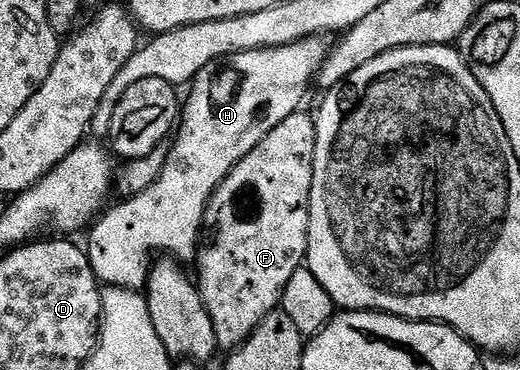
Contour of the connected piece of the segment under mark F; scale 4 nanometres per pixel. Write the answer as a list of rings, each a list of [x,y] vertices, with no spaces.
[[[300,110],[285,118],[281,126],[274,128],[250,154],[241,158],[207,203],[203,227],[207,232],[211,231],[211,240],[204,239],[197,252],[197,283],[205,310],[209,310],[209,318],[213,318],[213,330],[220,349],[241,347],[251,337],[252,330],[282,305],[289,278],[304,267],[307,259],[315,121],[305,113]]]

